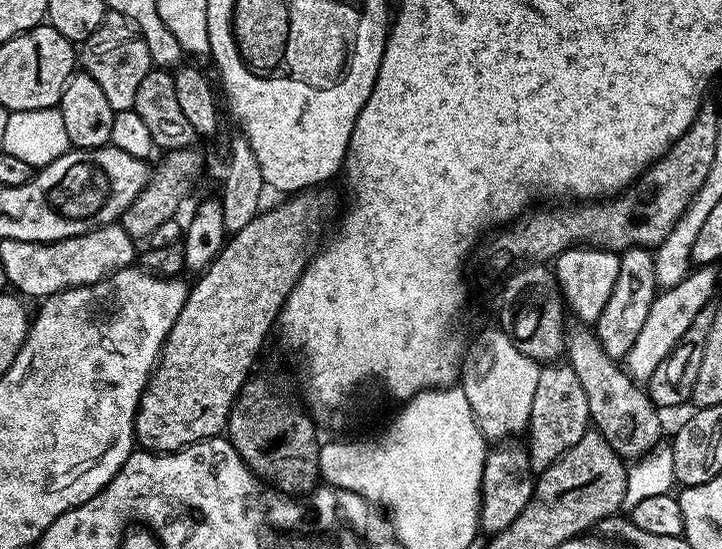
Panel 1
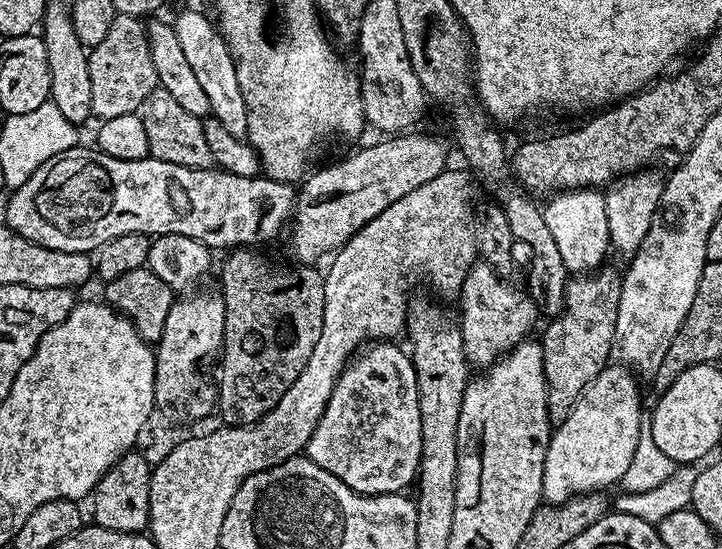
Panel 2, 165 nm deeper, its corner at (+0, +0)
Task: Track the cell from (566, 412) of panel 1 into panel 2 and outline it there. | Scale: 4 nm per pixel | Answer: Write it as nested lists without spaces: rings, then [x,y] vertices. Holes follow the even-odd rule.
[[[609,266],[601,267],[591,274],[576,274],[568,281],[568,294],[564,297],[564,309],[558,316],[547,321],[548,329],[544,332],[544,373],[548,387],[548,418],[553,425],[560,424],[574,410],[574,402],[598,378],[603,368],[609,367],[608,355],[613,355],[616,342],[616,323],[618,322],[618,302],[620,301],[621,273]]]

